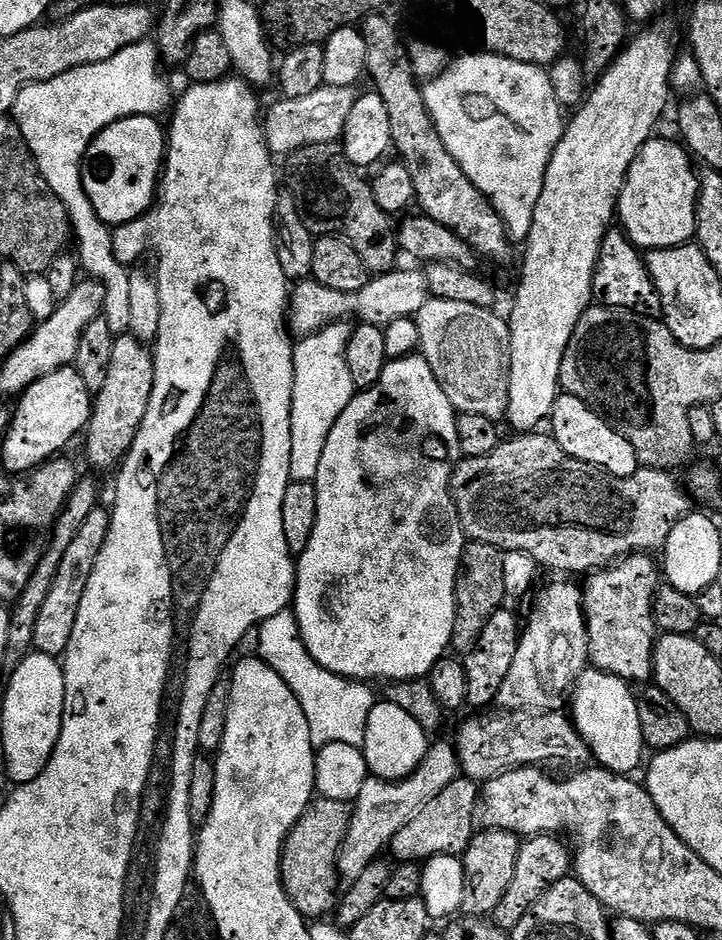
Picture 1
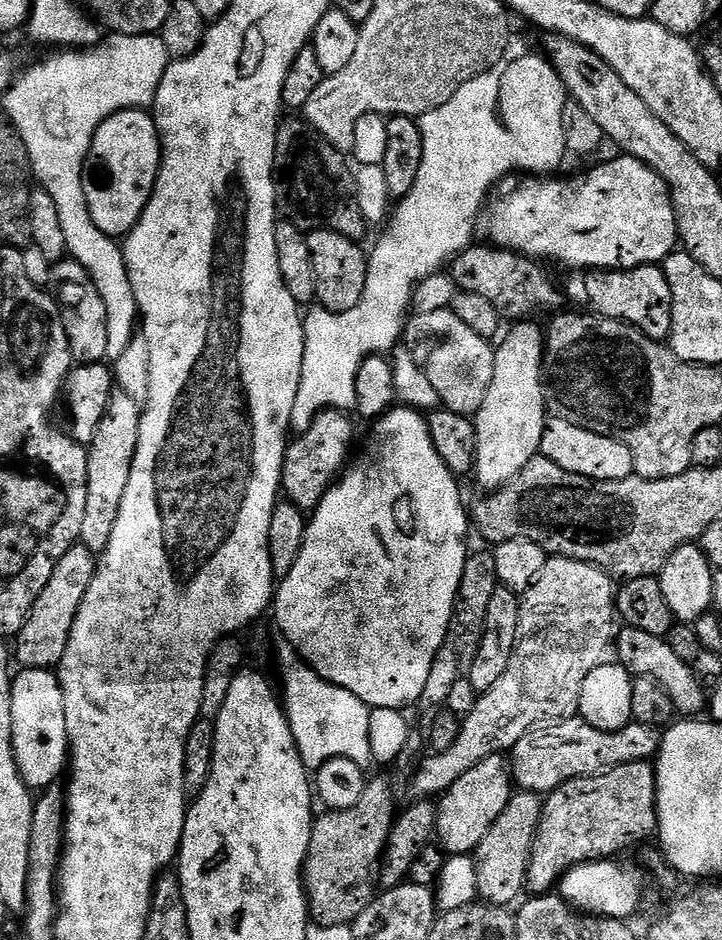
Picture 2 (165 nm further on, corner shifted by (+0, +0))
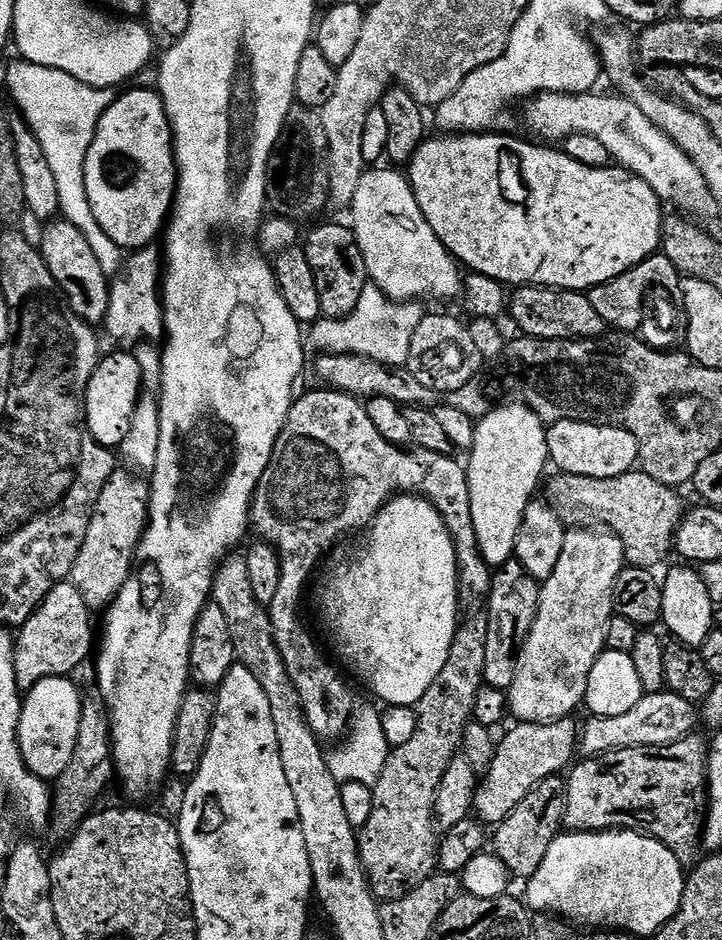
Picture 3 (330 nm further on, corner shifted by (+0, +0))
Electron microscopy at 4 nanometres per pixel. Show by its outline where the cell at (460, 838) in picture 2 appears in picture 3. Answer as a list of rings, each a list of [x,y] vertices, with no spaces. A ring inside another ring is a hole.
[[[569,718],[554,724],[517,723],[512,726],[516,728],[499,737],[494,758],[476,790],[474,812],[485,825],[501,824],[538,782],[563,773],[573,763],[572,755],[575,757],[578,752],[578,724],[574,721]]]

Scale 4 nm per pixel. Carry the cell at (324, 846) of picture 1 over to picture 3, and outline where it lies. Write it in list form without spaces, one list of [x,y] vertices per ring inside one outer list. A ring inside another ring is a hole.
[[[472,614],[467,617],[468,621],[461,623],[457,627],[454,634],[454,642],[450,646],[450,654],[446,658],[446,666],[442,666],[442,674],[438,674],[438,678],[434,678],[434,686],[430,686],[430,690],[426,690],[426,694],[422,694],[422,698],[414,709],[416,711],[416,729],[410,737],[410,742],[405,745],[398,745],[397,748],[391,749],[385,756],[383,764],[379,765],[378,772],[380,777],[377,778],[376,784],[371,785],[372,797],[374,798],[374,810],[370,814],[370,822],[366,822],[364,828],[359,829],[358,839],[360,841],[360,861],[364,864],[364,872],[368,876],[368,885],[372,887],[373,894],[376,895],[377,901],[397,900],[406,894],[410,894],[410,890],[418,890],[418,886],[422,886],[422,882],[426,882],[426,878],[430,878],[437,871],[438,865],[436,855],[440,842],[438,839],[438,829],[436,827],[436,811],[434,811],[434,802],[438,794],[438,782],[442,782],[442,774],[446,774],[446,766],[450,766],[450,762],[461,751],[464,743],[464,728],[472,720],[472,711],[474,710],[474,698],[478,698],[478,690],[484,683],[484,671],[486,670],[486,634],[488,633],[488,617],[484,614]]]

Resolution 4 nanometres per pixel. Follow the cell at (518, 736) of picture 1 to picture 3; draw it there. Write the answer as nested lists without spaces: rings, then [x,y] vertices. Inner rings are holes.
[[[667,690],[649,692],[626,714],[588,718],[578,736],[578,752],[581,757],[595,758],[623,748],[657,748],[693,735],[697,731],[696,726],[698,728],[697,705]]]

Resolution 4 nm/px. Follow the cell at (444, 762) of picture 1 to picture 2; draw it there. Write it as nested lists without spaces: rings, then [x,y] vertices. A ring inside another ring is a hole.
[[[553,556],[548,559],[538,582],[522,594],[520,617],[518,618],[519,634],[516,635],[514,654],[506,674],[490,686],[490,690],[479,693],[476,705],[470,715],[463,717],[460,733],[445,752],[432,752],[420,764],[416,777],[412,780],[415,795],[420,798],[436,798],[447,792],[466,770],[471,770],[482,762],[482,758],[499,756],[507,753],[530,729],[547,725],[549,722],[573,719],[580,711],[582,682],[590,678],[590,670],[605,663],[607,654],[614,644],[614,633],[618,628],[616,610],[616,593],[613,577],[581,560],[571,560],[565,556]]]

